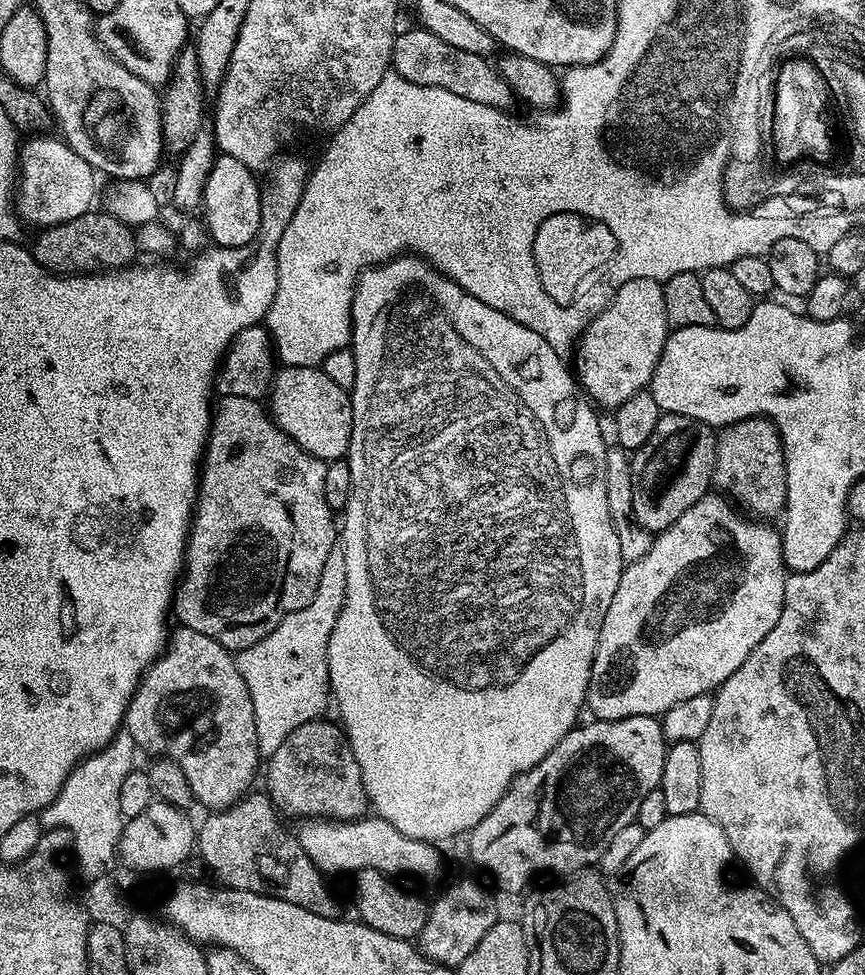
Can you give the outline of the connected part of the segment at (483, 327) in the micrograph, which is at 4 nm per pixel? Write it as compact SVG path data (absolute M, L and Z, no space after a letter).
M401 254L401 255L399 255L399 256L397 256L397 257L396 257L396 259L394 259L394 260L388 260L388 261L386 261L386 262L385 262L385 264L374 264L374 265L372 265L372 267L370 267L370 268L365 268L365 269L364 269L364 271L363 271L363 272L361 272L361 274L360 274L360 277L359 277L359 278L357 278L357 280L356 280L356 289L355 289L355 290L354 290L354 294L353 294L353 295L352 295L352 338L351 338L351 341L350 341L350 347L351 347L351 350L352 350L352 353L353 353L353 354L354 354L354 363L356 363L356 365L358 365L358 378L354 378L354 386L353 386L353 387L352 387L352 388L351 388L351 389L350 389L350 395L351 395L351 398L352 398L352 437L351 437L351 438L350 438L350 446L349 446L349 447L348 447L348 455L347 455L347 457L346 457L346 459L347 459L347 461L348 461L348 465L349 465L349 466L350 466L350 478L351 478L351 479L352 479L352 493L351 493L351 494L350 494L350 498L349 498L349 499L348 499L348 505L346 505L346 507L345 507L345 508L344 508L344 510L343 510L343 513L342 513L342 519L344 519L344 524L343 524L343 520L342 520L342 547L343 547L343 549L344 549L344 557L345 557L345 558L346 558L346 598L345 598L345 599L344 599L344 604L343 604L343 605L342 605L342 607L340 607L340 617L339 617L339 618L338 618L338 622L334 622L334 630L333 630L333 631L332 631L332 633L331 633L331 634L330 634L330 642L329 642L329 643L328 643L328 687L329 687L329 689L330 689L330 692L331 692L331 695L332 695L332 696L333 696L333 697L334 697L334 708L335 708L335 704L336 704L336 708L337 708L337 710L338 710L338 711L340 711L340 717L338 717L338 720L339 720L339 723L340 723L340 724L341 724L341 725L342 725L342 727L343 727L343 730L344 730L344 734L345 734L345 737L346 737L346 739L347 739L347 742L348 742L348 744L349 744L349 745L350 745L350 746L351 746L351 748L352 748L352 753L353 753L353 754L354 754L354 758L355 758L355 759L356 759L356 761L357 761L357 762L358 762L358 766L359 766L359 767L360 767L360 769L361 769L361 770L362 770L362 782L363 782L363 783L364 783L364 789L365 789L365 790L366 790L366 794L367 794L367 795L368 795L368 803L369 803L369 805L371 805L371 807L372 807L372 808L373 808L373 809L374 809L374 812L375 812L375 815L378 815L378 816L380 816L380 817L381 817L381 818L382 818L382 819L384 819L384 820L385 820L385 821L386 821L386 822L390 822L390 826L394 826L394 827L395 827L395 828L397 828L397 829L398 829L398 830L402 830L402 834L403 834L403 835L404 835L404 836L409 836L409 837L410 837L410 838L418 838L418 839L419 839L419 840L431 840L431 841L433 841L433 842L441 842L441 841L440 841L440 840L448 840L448 839L450 839L450 838L451 838L451 836L456 836L456 835L458 835L458 834L459 834L459 832L461 832L461 834L467 834L467 833L469 833L469 832L471 832L471 830L472 830L472 828L473 828L473 827L474 827L474 826L478 826L478 822L482 822L482 818L486 818L486 814L490 814L490 810L494 810L494 806L495 806L495 805L496 805L496 803L497 803L497 802L499 802L499 801L500 801L500 799L501 799L501 798L502 798L502 797L504 797L504 791L505 791L505 790L507 790L507 788L509 788L509 787L510 787L510 786L511 786L511 785L512 785L512 781L513 781L513 780L515 780L515 779L516 779L516 777L518 777L518 776L520 776L520 775L521 775L521 774L522 774L522 773L524 773L524 772L528 772L528 771L529 771L529 770L531 770L531 768L533 768L533 766L534 766L534 765L536 765L536 764L537 764L537 763L538 763L538 762L542 762L542 758L546 758L546 754L550 754L550 750L554 750L554 746L558 746L558 742L562 742L562 738L563 738L563 737L564 737L564 735L566 735L566 733L568 733L568 732L569 732L569 731L570 731L570 730L571 730L571 729L572 729L572 728L575 728L575 727L577 727L577 724L578 724L578 719L577 719L577 720L576 720L576 715L578 715L578 714L579 714L579 712L580 712L580 708L581 708L581 712L582 712L582 709L583 709L583 708L584 708L584 707L585 707L585 704L586 704L586 697L587 697L587 694L588 694L588 683L589 683L589 682L590 682L590 674L591 674L591 673L592 673L592 663L593 663L593 662L594 662L594 654L595 654L595 653L596 653L596 647L597 647L597 646L598 646L598 634L599 634L599 633L600 633L600 631L601 631L601 630L602 630L602 622L603 622L603 621L604 621L604 619L605 619L605 618L606 618L606 610L610 610L610 601L611 601L611 600L612 600L612 599L614 599L614 590L618 590L618 582L619 582L619 581L620 581L620 579L621 579L621 578L622 578L622 574L623 574L623 573L624 573L624 570L625 570L625 567L626 567L626 565L625 565L625 562L624 562L624 559L623 559L623 558L622 558L622 546L618 546L618 534L614 534L614 526L613 526L613 525L612 525L612 523L611 523L611 522L610 522L610 506L606 506L606 454L607 454L607 453L608 453L608 450L609 450L609 445L608 445L608 444L607 444L607 443L605 443L605 444L604 444L604 432L603 432L603 430L602 430L602 429L600 429L600 420L599 420L599 418L598 418L598 417L596 417L596 412L597 412L597 409L596 409L596 408L595 408L595 407L593 407L593 405L592 405L592 404L591 404L591 403L590 403L590 401L589 401L589 399L588 399L588 397L587 397L587 395L585 395L585 393L584 393L584 392L583 392L583 391L582 391L582 389L581 389L581 387L580 387L580 385L579 385L579 383L578 383L578 381L577 381L577 379L576 379L576 377L575 377L575 375L574 375L574 372L573 372L573 369L572 369L572 368L571 368L571 367L569 367L569 365L568 365L568 368L567 368L567 366L566 366L566 365L564 365L564 364L567 364L567 363L565 363L565 361L564 361L564 360L563 360L563 359L562 359L562 358L561 358L561 357L560 357L560 356L559 356L559 355L558 355L558 354L554 354L554 350L550 350L550 342L546 342L546 338L545 338L545 337L544 337L544 336L543 336L543 335L542 335L542 334L534 334L534 330L526 330L526 326L522 326L522 322L514 322L514 318L510 318L510 317L509 317L509 316L507 316L507 315L506 315L506 314L502 314L502 313L501 313L501 312L499 312L499 311L498 311L498 310L494 310L494 306L486 306L486 302L478 302L478 298L474 298L474 294L470 294L470 293L469 293L469 292L467 292L467 291L466 291L466 290L462 290L462 286L458 286L458 285L457 285L457 284L455 284L455 283L454 283L454 282L453 282L453 280L451 280L451 279L450 279L450 278L449 278L449 277L448 277L448 276L444 276L444 275L443 275L443 274L442 274L442 273L441 273L441 272L440 272L440 271L439 271L439 270L438 270L438 269L436 269L436 268L434 268L434 267L432 267L432 265L431 265L431 264L429 264L429 263L428 263L428 261L427 261L427 260L425 260L425 259L423 259L423 258L421 258L421 257L419 257L419 256L417 256L417 255L415 255L415 254Z

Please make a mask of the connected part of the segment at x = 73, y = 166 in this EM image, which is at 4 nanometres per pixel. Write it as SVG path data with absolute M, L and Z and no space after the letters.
M38 134L21 143L14 207L23 223L45 228L60 225L93 209L97 173L59 137Z

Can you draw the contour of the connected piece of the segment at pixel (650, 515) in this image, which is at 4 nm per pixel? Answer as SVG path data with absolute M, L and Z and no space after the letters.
M661 415L658 426L654 426L654 434L646 438L641 448L635 449L632 461L632 481L634 482L634 518L647 532L665 532L694 502L709 495L713 487L712 471L716 465L716 438L717 433L709 424L698 422L694 418L685 416Z

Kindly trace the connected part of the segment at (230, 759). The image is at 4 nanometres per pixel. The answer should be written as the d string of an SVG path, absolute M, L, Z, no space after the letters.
M183 626L177 629L169 635L159 658L140 677L140 684L128 703L123 727L141 753L149 752L149 757L178 762L182 774L186 774L186 782L190 782L190 790L194 795L200 792L199 803L205 809L212 810L216 804L226 808L253 787L256 767L262 764L258 730L254 730L254 702L250 702L250 690L246 690L246 682L238 674L233 653L214 642L214 638L198 634L198 630Z

